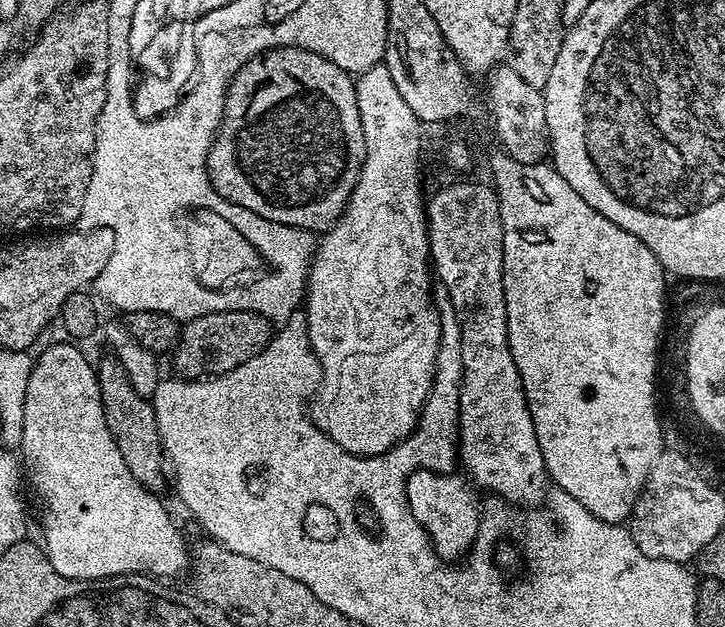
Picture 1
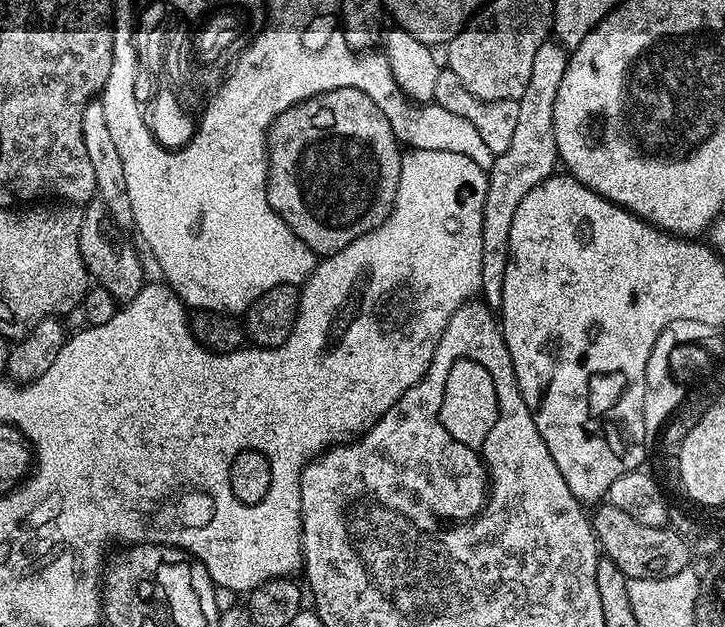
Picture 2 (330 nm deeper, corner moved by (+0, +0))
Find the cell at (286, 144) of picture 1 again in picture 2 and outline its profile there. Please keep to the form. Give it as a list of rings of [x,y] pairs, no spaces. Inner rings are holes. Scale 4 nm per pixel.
[[[351,86],[340,89],[330,89],[329,92],[319,93],[309,100],[301,100],[293,104],[286,111],[281,112],[272,121],[272,127],[268,130],[268,201],[274,211],[284,220],[293,234],[301,240],[307,248],[311,248],[317,257],[323,258],[342,250],[350,242],[358,237],[366,235],[372,229],[379,226],[392,211],[392,203],[396,201],[398,190],[398,178],[400,177],[401,145],[396,139],[394,124],[387,115],[365,93]]]

